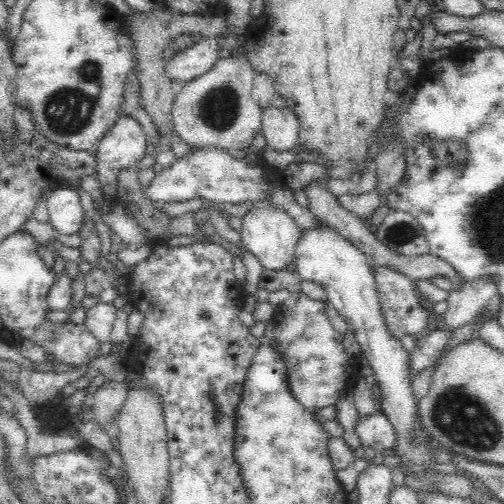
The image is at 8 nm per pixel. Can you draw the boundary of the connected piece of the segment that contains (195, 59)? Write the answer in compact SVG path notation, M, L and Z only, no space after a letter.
M204 37L165 61L166 77L173 83L186 83L212 70L219 59L217 38Z

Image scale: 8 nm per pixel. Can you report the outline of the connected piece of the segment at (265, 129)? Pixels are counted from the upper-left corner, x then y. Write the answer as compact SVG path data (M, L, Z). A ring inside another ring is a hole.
M270 106L261 114L261 131L274 150L292 150L299 144L300 123L290 108Z

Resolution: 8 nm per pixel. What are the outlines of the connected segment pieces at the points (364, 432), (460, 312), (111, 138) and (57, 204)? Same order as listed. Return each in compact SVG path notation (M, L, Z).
M380 412L370 416L361 416L358 413L354 432L360 439L360 446L370 447L378 453L384 449L390 449L396 440L392 425Z
M480 278L448 293L449 296L445 300L446 310L442 316L446 328L452 333L473 322L488 300L497 294L497 285L491 278Z
M132 115L125 116L117 119L113 127L96 144L96 149L96 178L100 182L100 190L102 190L104 197L110 198L116 194L116 174L124 168L133 168L138 160L145 156L146 133L137 119Z
M56 188L46 200L48 222L61 234L74 234L84 224L84 210L78 193L71 188Z

